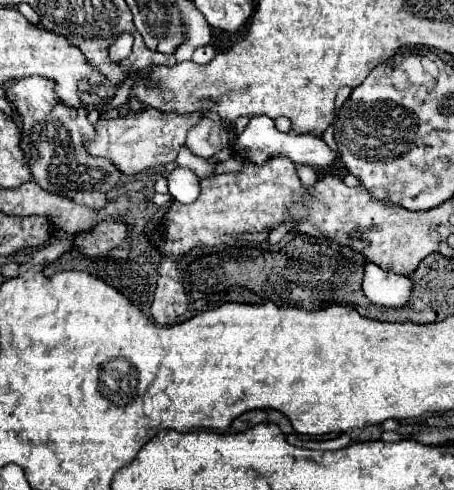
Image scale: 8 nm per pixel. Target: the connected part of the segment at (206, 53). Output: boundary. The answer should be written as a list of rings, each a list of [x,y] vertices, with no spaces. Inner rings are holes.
[[[212,46],[198,48],[192,56],[192,60],[197,64],[210,64],[212,58],[214,58],[214,48]]]

